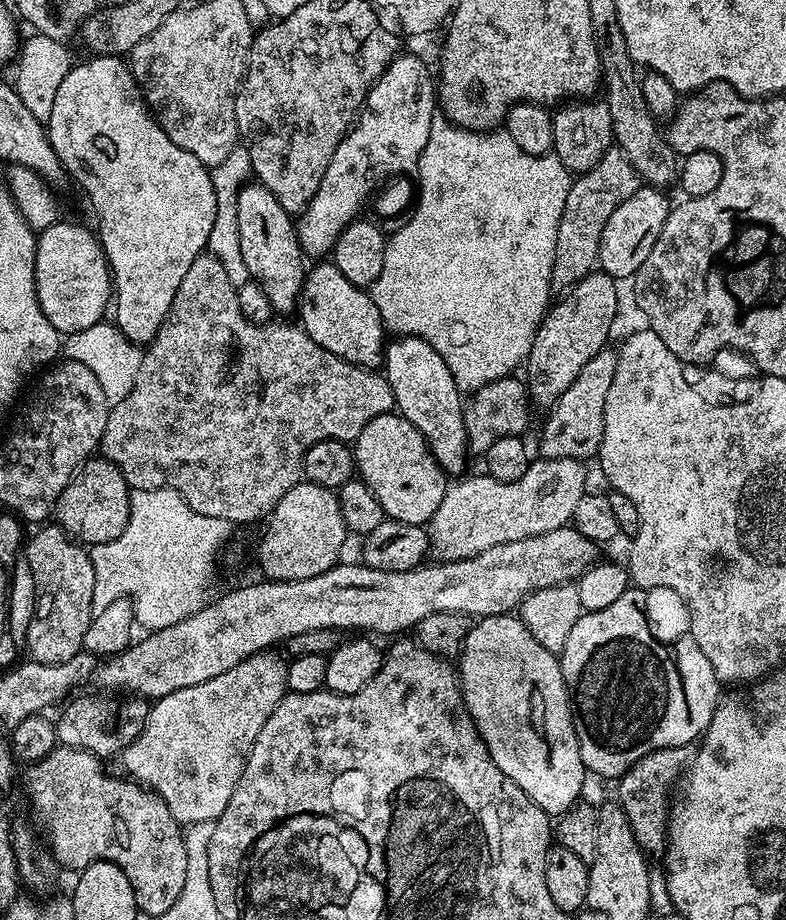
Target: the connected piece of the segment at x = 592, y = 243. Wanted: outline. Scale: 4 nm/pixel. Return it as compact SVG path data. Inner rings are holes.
M613 146L588 172L581 172L573 179L570 194L566 194L566 206L558 222L558 246L554 246L554 266L552 267L552 287L556 290L573 288L582 278L586 278L597 267L600 259L602 230L610 214L626 198L630 198L642 186L642 181L626 154Z

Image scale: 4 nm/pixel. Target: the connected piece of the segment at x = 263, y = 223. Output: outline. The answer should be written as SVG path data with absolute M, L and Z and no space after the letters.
M248 182L237 196L238 234L241 235L243 261L251 279L266 290L273 313L295 313L300 289L304 287L306 257L296 237L293 217L277 202L274 194L259 182Z

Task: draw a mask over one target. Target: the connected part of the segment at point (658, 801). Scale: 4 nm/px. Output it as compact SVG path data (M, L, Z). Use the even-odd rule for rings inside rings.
M688 746L654 750L638 762L634 762L634 766L630 766L630 770L626 770L626 774L619 777L618 803L622 806L630 826L634 830L634 838L638 842L638 846L646 854L652 854L652 852L660 854L665 851L668 842L670 797L693 755L693 749Z

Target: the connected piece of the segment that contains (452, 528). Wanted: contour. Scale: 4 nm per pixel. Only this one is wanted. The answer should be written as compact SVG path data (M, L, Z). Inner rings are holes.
M536 458L529 463L526 474L522 474L518 482L498 482L490 475L479 474L465 475L449 483L438 510L434 510L426 525L431 555L440 562L465 560L482 550L490 550L490 546L502 546L502 542L518 542L522 538L534 538L534 534L546 534L546 530L565 527L572 519L574 506L578 506L578 498L582 498L589 487L588 472L584 468L587 467L574 458Z

